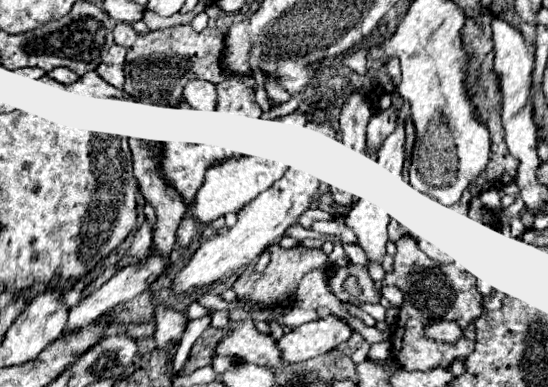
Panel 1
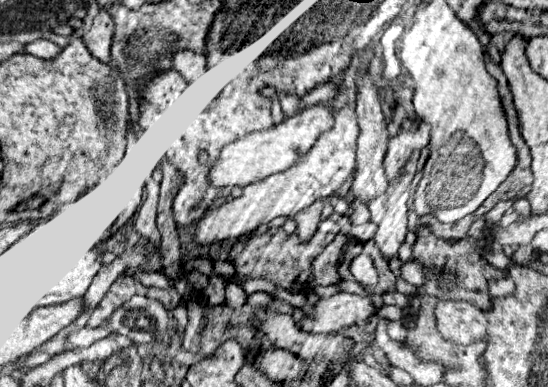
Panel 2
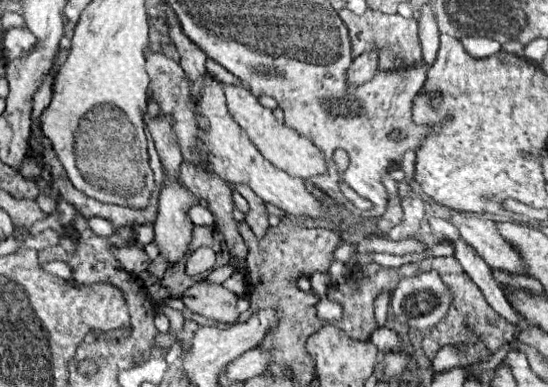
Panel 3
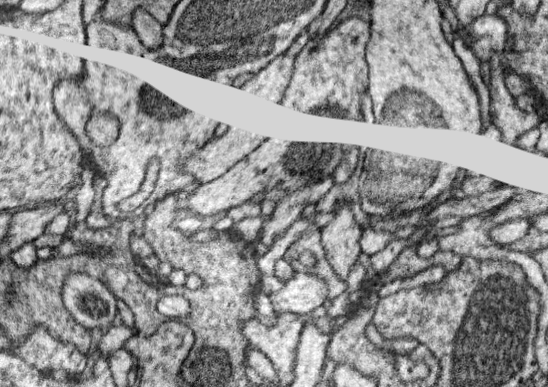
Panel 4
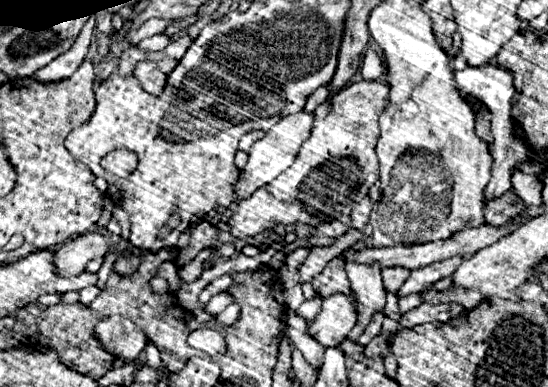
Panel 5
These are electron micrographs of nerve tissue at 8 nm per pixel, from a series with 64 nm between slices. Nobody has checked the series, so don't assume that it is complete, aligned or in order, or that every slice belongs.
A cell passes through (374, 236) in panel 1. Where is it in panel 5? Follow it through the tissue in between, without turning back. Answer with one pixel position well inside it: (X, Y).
(366, 281)

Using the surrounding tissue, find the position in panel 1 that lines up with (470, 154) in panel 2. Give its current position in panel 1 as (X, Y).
(448, 133)

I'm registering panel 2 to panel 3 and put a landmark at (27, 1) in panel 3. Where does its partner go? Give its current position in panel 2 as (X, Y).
(534, 20)

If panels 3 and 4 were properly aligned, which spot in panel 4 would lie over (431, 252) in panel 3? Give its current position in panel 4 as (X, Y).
(63, 250)

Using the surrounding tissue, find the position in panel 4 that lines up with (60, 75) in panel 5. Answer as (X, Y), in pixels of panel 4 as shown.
(48, 5)

